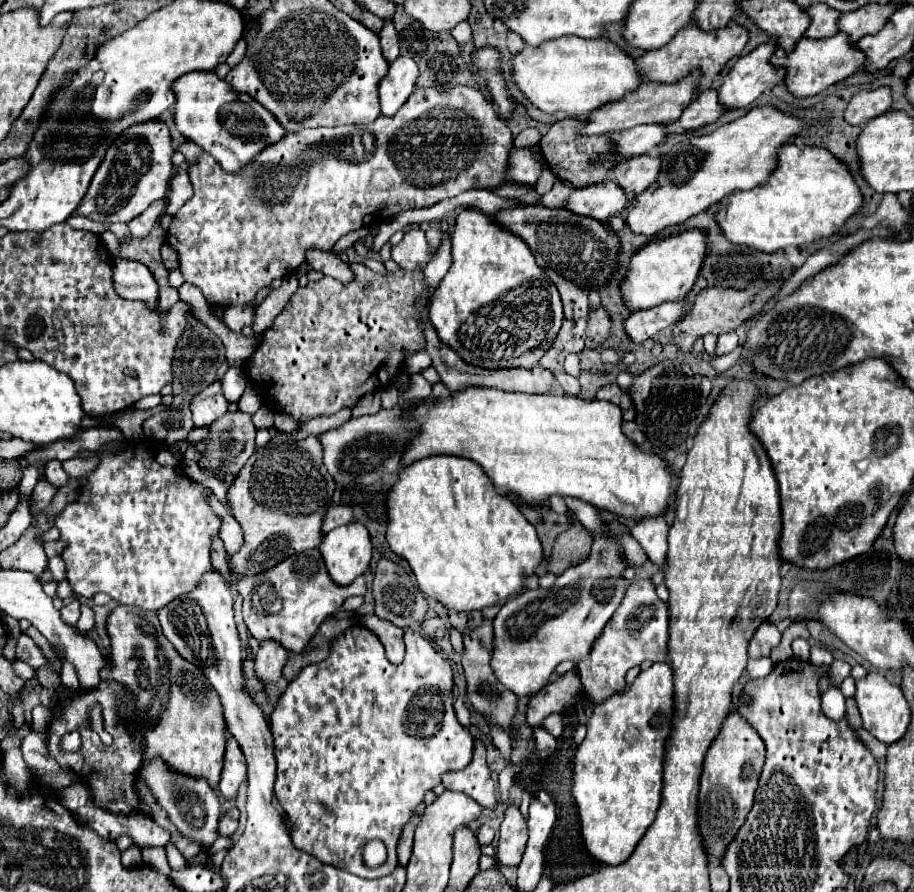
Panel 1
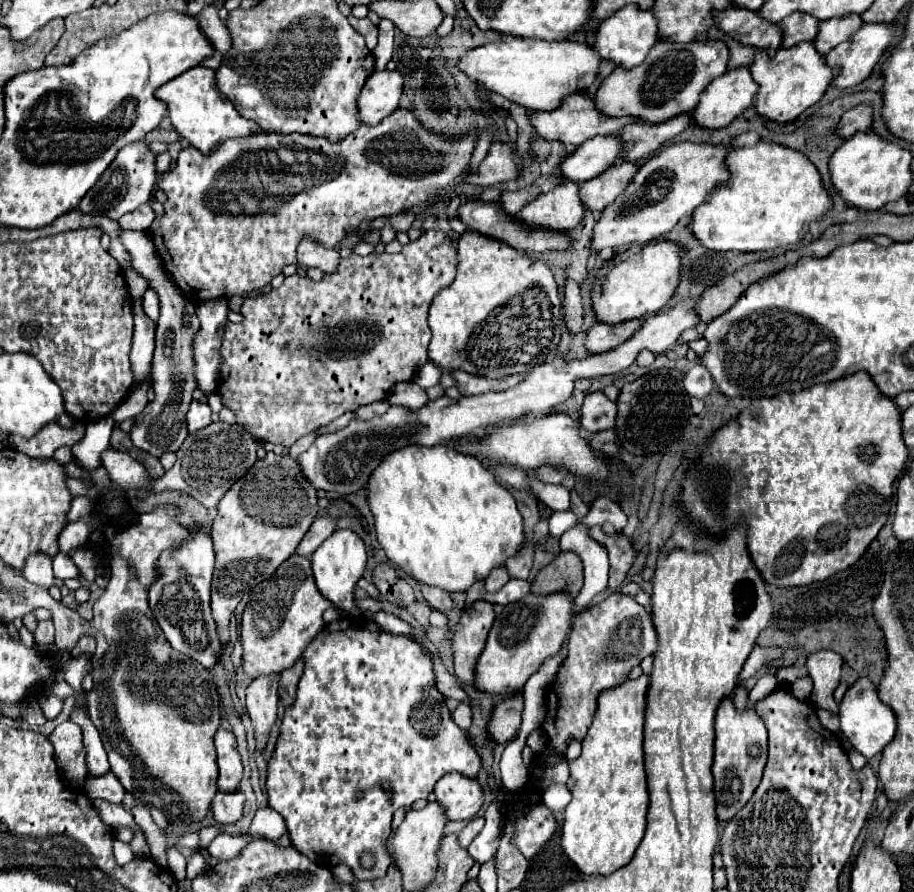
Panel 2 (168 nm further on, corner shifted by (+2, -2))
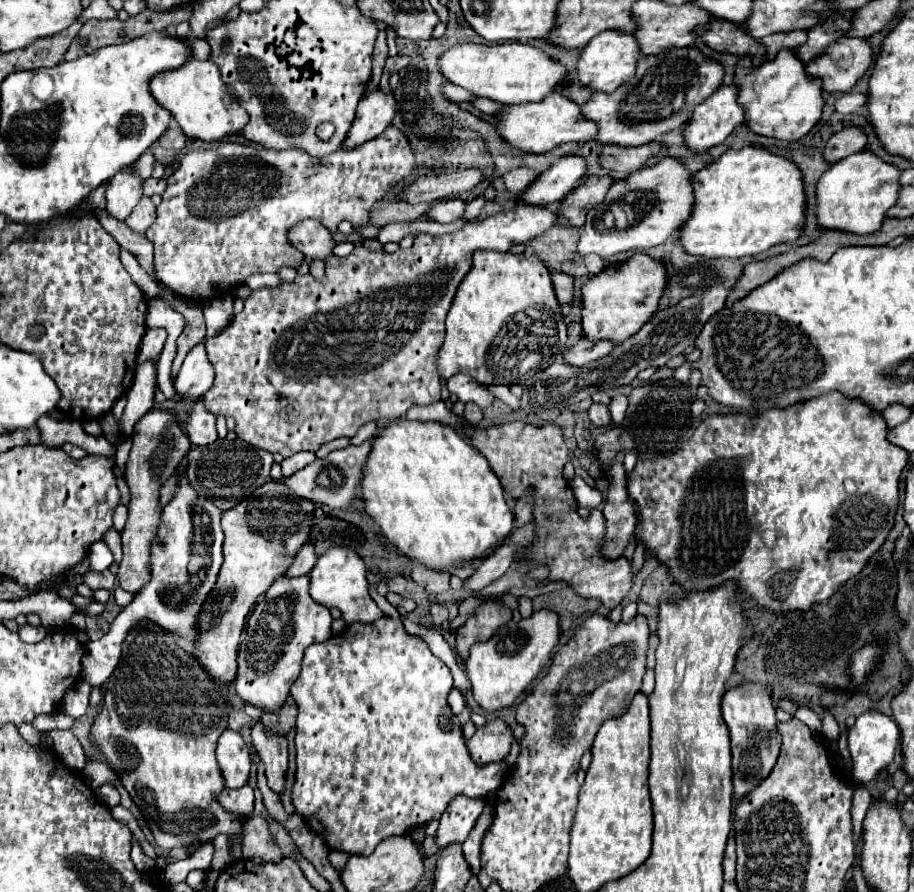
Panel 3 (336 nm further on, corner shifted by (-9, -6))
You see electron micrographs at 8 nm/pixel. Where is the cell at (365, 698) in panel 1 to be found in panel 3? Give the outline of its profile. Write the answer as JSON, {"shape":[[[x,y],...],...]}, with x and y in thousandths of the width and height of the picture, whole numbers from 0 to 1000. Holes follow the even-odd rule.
{"shape":[[[416,692],[409,698],[385,698],[372,712],[361,714],[354,721],[344,721],[333,730],[330,752],[324,761],[322,770],[317,772],[322,786],[326,788],[326,804],[324,804],[324,873],[319,882],[319,902],[324,911],[333,918],[333,923],[348,934],[357,950],[363,954],[376,954],[383,959],[407,959],[411,947],[427,938],[427,936],[444,936],[455,925],[464,925],[470,918],[481,918],[488,902],[499,891],[512,893],[532,893],[536,887],[545,885],[551,878],[551,864],[556,864],[556,855],[532,855],[523,858],[514,849],[510,837],[510,828],[505,824],[505,813],[501,804],[495,799],[488,781],[495,772],[495,757],[492,750],[470,732],[468,723],[442,707],[440,696]]]}

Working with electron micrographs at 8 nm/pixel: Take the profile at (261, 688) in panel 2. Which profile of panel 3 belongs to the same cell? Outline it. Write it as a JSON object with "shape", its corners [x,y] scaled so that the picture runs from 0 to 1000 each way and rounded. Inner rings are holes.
{"shape":[[[282,806],[280,813],[276,815],[276,833],[291,860],[293,882],[306,889],[315,862],[313,824],[291,824],[291,815],[287,815],[287,806]]]}

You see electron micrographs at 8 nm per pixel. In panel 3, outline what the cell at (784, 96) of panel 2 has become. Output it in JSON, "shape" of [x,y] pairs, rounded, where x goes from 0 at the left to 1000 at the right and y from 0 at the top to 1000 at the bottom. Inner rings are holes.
{"shape":[[[856,55],[849,66],[836,68],[827,75],[821,66],[812,66],[805,82],[810,100],[807,115],[816,120],[816,138],[825,149],[849,154],[856,158],[871,158],[880,154],[897,133],[902,122],[899,95],[882,84],[882,73],[873,66],[869,55]]]}

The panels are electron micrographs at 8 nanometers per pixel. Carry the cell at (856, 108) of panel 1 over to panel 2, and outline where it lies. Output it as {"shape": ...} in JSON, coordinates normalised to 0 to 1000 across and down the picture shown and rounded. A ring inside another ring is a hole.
{"shape":[[[940,118],[940,120],[929,122],[920,131],[920,136],[916,140],[916,151],[920,156],[929,156],[940,147],[951,147],[951,145],[953,145],[953,120]]]}

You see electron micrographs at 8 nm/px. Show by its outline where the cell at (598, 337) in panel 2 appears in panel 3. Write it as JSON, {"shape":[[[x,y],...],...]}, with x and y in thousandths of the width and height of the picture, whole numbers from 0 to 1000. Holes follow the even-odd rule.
{"shape":[[[639,378],[639,380],[635,380],[624,393],[617,396],[617,405],[624,407],[624,409],[637,411],[637,409],[641,409],[641,407],[646,407],[646,405],[656,402],[659,398],[665,398],[670,387],[672,387],[672,385],[667,385],[665,380],[656,380],[654,385],[646,385],[646,380]]]}

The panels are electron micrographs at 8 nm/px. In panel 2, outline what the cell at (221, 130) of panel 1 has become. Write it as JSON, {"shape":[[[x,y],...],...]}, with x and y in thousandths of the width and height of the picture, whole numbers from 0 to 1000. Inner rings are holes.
{"shape":[[[216,73],[200,84],[183,91],[170,102],[170,109],[183,115],[185,133],[191,147],[222,172],[231,172],[240,160],[251,154],[270,154],[281,147],[281,138],[266,133],[255,115],[244,104],[240,104],[235,95],[235,80],[222,73]]]}

